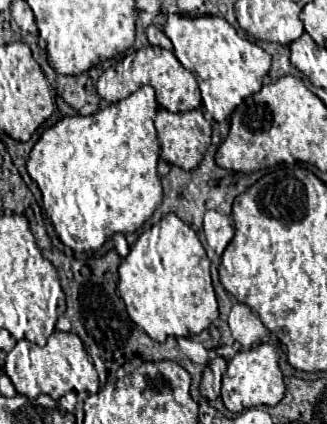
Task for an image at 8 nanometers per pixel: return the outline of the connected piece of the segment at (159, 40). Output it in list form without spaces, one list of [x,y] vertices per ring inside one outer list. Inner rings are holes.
[[[150,25],[150,27],[146,29],[146,35],[148,35],[150,45],[158,45],[158,47],[164,47],[164,49],[172,49],[172,43],[170,43],[170,39],[164,35],[162,29]]]

